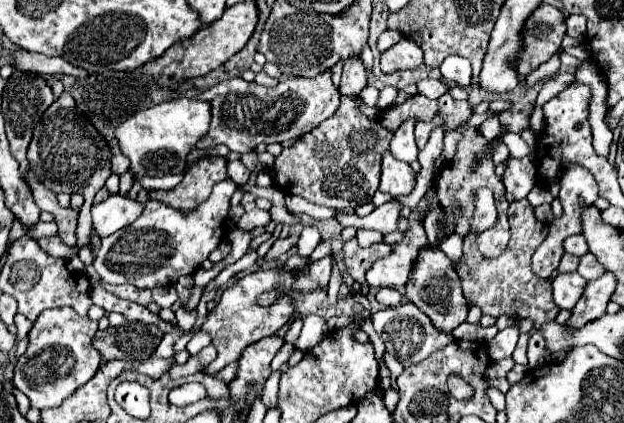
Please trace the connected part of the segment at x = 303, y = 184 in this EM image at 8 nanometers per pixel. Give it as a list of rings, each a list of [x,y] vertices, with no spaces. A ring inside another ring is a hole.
[[[341,97],[337,113],[323,121],[317,129],[305,133],[295,145],[281,151],[275,157],[275,165],[269,169],[273,183],[283,193],[301,195],[303,199],[325,205],[325,207],[357,207],[369,203],[379,187],[381,177],[381,157],[389,149],[393,133],[381,123],[367,119],[359,111],[359,99]],[[361,149],[361,151],[355,151]],[[351,173],[357,173],[355,177]],[[329,175],[329,183],[325,183]]]

